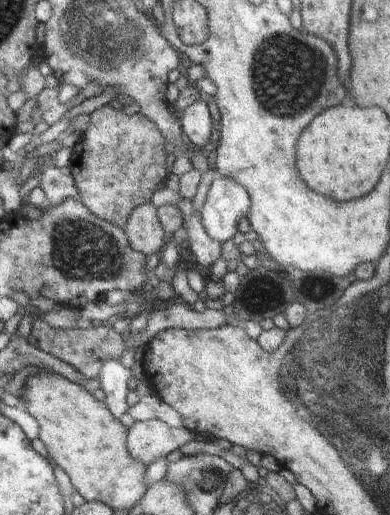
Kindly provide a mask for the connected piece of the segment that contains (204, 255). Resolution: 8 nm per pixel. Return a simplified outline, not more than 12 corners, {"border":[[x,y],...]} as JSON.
{"border":[[192,199],[177,208],[188,234],[188,250],[199,271],[221,258],[221,244],[208,236]]}

